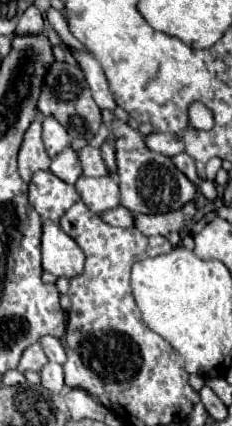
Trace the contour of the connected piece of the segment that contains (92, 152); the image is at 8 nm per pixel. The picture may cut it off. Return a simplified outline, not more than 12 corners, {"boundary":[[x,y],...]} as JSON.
{"boundary":[[97,147],[79,149],[83,175],[111,175]]}

